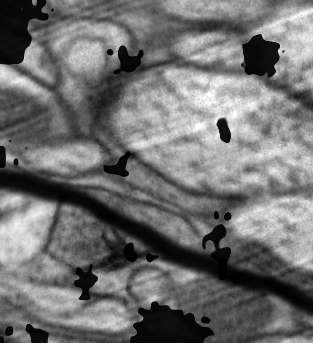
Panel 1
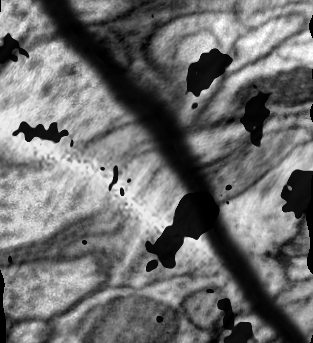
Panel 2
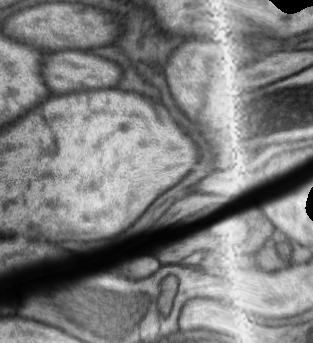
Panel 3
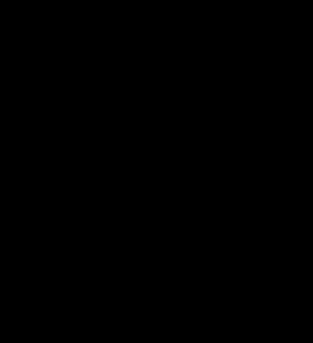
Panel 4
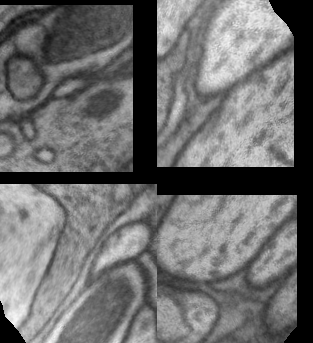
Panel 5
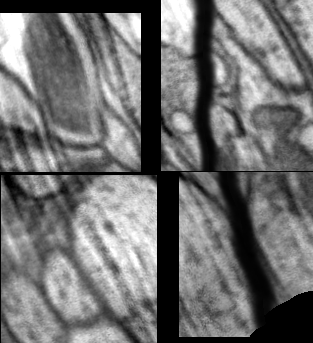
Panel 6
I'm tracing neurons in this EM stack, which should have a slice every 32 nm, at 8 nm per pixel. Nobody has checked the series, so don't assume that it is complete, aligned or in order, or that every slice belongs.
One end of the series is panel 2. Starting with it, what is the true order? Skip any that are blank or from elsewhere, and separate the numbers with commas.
2, 1, 5, 3, 6

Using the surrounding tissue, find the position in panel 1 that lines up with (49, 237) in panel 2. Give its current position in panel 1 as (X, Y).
(284, 264)

